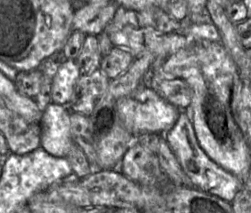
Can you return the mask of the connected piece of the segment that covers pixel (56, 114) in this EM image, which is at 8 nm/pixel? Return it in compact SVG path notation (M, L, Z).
M50 103L42 112L40 146L55 157L67 157L74 145L70 131L70 109Z

